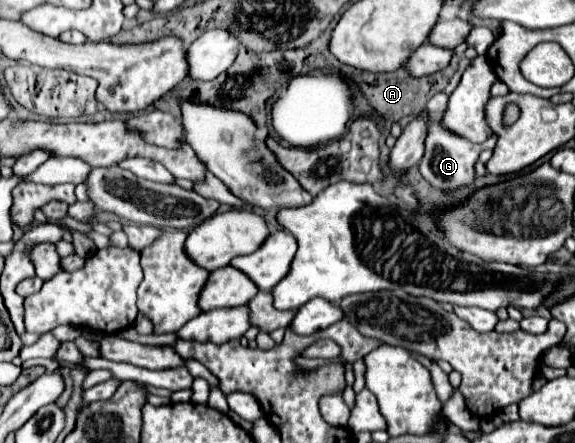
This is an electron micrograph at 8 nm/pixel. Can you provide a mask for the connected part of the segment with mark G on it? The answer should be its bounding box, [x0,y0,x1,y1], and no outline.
[418,116,482,190]

